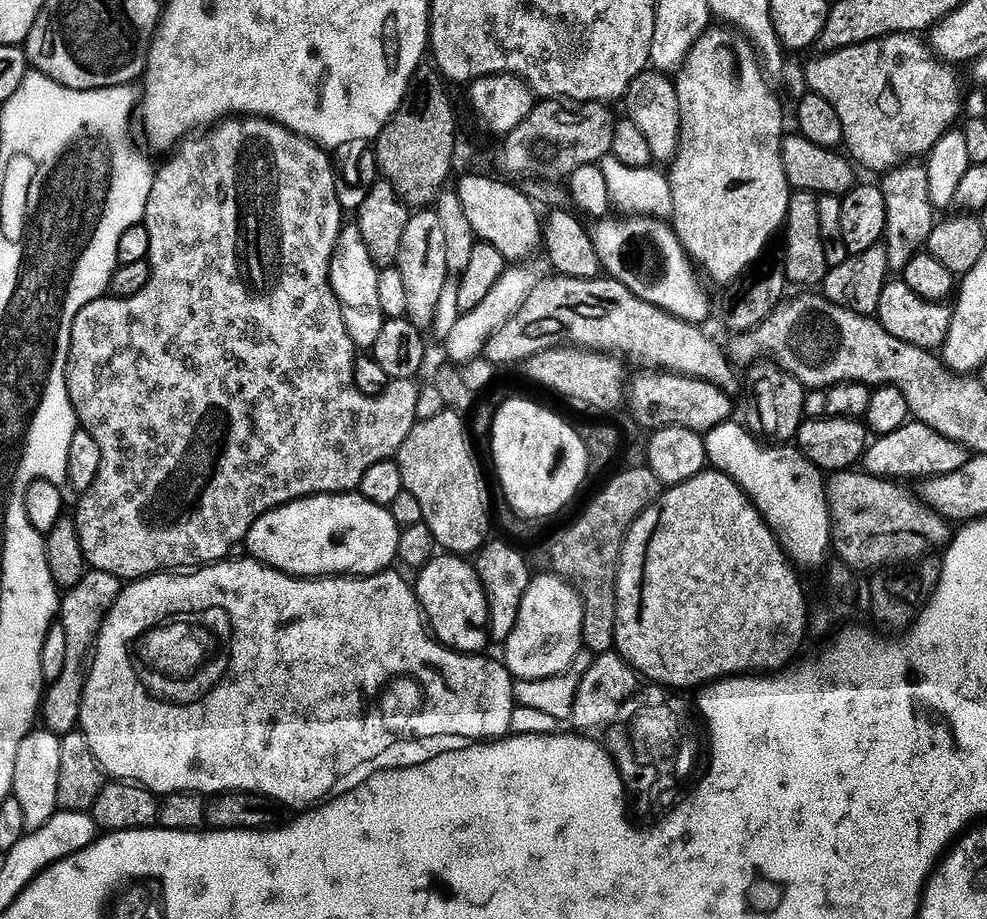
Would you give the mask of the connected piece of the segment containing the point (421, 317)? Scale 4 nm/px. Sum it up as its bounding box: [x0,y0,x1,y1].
[395,210,447,329]

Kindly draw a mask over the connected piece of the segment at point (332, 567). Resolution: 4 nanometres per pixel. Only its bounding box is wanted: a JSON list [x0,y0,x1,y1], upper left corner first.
[246,494,400,578]

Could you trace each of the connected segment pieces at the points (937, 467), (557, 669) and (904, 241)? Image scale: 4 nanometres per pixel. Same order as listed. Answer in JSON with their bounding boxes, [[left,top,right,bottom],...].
[[862,422,970,478],[502,574,584,680],[882,162,934,274]]

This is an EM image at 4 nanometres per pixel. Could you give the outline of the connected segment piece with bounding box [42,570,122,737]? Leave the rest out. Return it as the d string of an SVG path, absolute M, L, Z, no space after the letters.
M88 570L85 571L82 582L78 582L78 586L63 593L58 623L66 630L66 666L59 678L47 685L46 695L42 700L43 727L58 737L77 731L84 687L88 681L90 657L93 655L96 641L100 639L104 619L108 617L108 611L115 606L121 591L122 582L114 574Z

